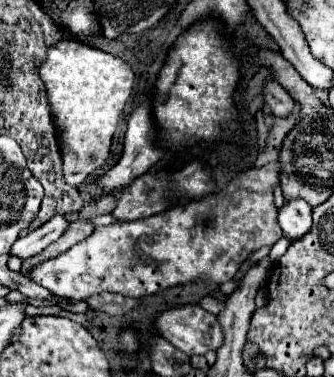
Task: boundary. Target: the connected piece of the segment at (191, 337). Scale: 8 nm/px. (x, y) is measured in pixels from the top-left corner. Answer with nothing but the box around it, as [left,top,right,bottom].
[153,306,223,356]

